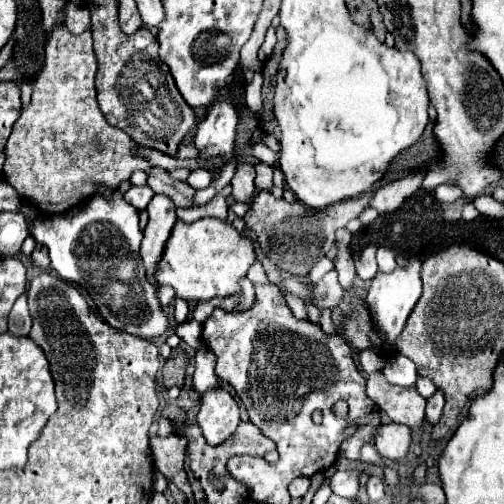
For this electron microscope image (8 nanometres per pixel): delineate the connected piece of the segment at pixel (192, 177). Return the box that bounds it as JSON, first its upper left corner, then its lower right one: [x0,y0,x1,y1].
[187,169,210,189]

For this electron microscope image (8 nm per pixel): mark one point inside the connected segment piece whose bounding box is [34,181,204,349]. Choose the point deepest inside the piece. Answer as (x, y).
(96, 244)

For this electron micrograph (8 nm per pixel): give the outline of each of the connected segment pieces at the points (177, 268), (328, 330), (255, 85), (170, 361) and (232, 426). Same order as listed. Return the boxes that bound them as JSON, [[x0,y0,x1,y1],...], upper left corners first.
[[154,217,256,301],[319,309,337,335],[246,75,262,115],[162,347,190,387],[198,389,240,445]]

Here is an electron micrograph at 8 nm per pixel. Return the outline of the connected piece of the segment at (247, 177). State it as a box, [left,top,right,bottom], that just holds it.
[230,163,254,201]

